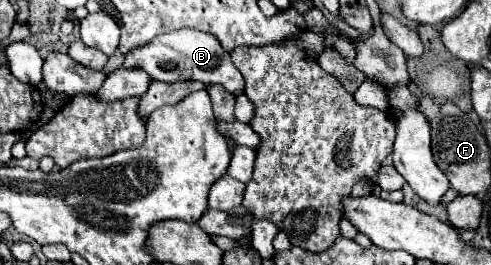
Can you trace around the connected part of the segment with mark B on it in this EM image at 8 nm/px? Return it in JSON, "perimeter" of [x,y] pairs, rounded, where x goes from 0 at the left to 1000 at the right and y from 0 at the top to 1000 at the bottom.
{"perimeter":[[[369,106],[369,113],[312,143],[312,158],[263,196],[255,211],[255,249],[283,249],[312,302],[328,302],[328,309],[405,302],[418,325],[450,317],[479,362],[499,347],[499,302],[495,302],[491,272],[475,249],[466,196],[454,189],[446,151],[434,128],[389,113],[389,106]]]}

